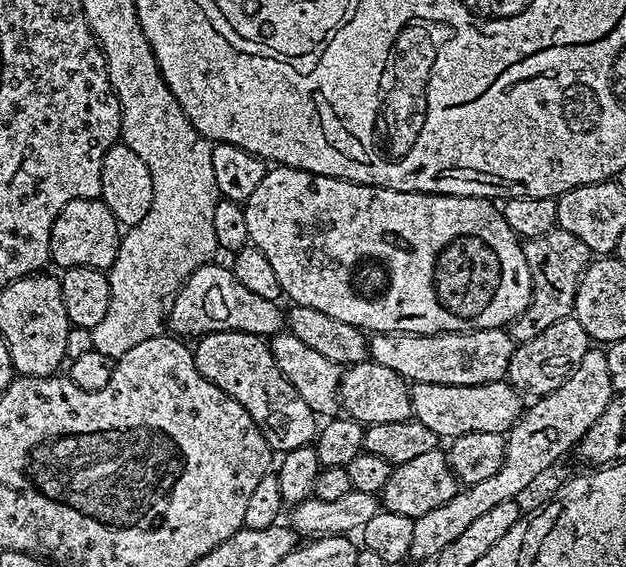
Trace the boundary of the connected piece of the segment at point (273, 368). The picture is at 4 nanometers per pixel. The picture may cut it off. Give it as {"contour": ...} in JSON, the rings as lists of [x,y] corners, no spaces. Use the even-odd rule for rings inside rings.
{"contour":[[[210,332],[208,336],[198,337],[196,344],[199,345],[194,345],[193,355],[199,373],[247,411],[272,453],[306,448],[314,441],[317,435],[316,413],[305,406],[305,398],[301,398],[285,374],[277,370],[277,362],[264,337],[248,332]]]}

